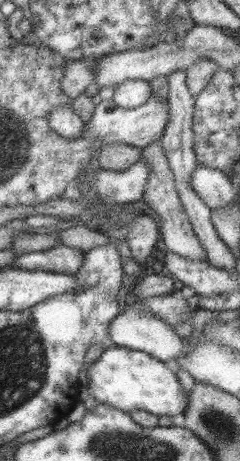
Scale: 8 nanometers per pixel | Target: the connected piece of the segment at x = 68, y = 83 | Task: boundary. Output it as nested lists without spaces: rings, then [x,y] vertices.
[[[65,60],[59,81],[60,89],[65,96],[74,99],[84,92],[94,77],[90,70],[91,65],[92,61],[89,60]]]

